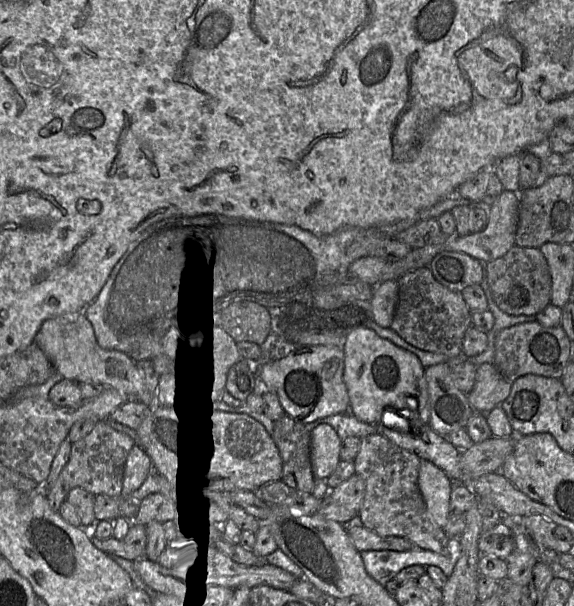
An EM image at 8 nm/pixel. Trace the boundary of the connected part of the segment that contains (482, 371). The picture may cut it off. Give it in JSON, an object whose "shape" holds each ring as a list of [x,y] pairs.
{"shape":[[[492,363],[477,367],[473,389],[467,394],[475,412],[486,414],[509,396],[512,382],[508,381]]]}

